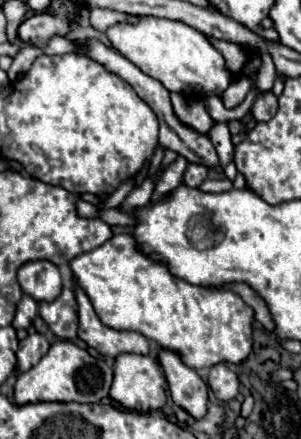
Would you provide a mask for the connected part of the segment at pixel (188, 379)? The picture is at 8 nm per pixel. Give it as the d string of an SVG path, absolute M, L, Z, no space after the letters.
M157 348L155 358L165 372L173 402L193 418L203 418L207 412L207 384L181 360L179 352Z

